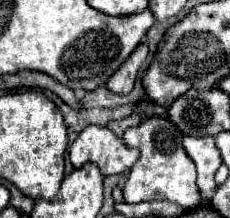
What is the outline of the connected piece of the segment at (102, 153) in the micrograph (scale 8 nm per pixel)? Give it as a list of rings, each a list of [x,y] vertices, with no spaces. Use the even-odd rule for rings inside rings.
[[[87,126],[69,148],[71,164],[75,168],[93,162],[103,176],[129,172],[139,158],[137,152],[139,150],[129,150],[121,138],[101,126]]]

